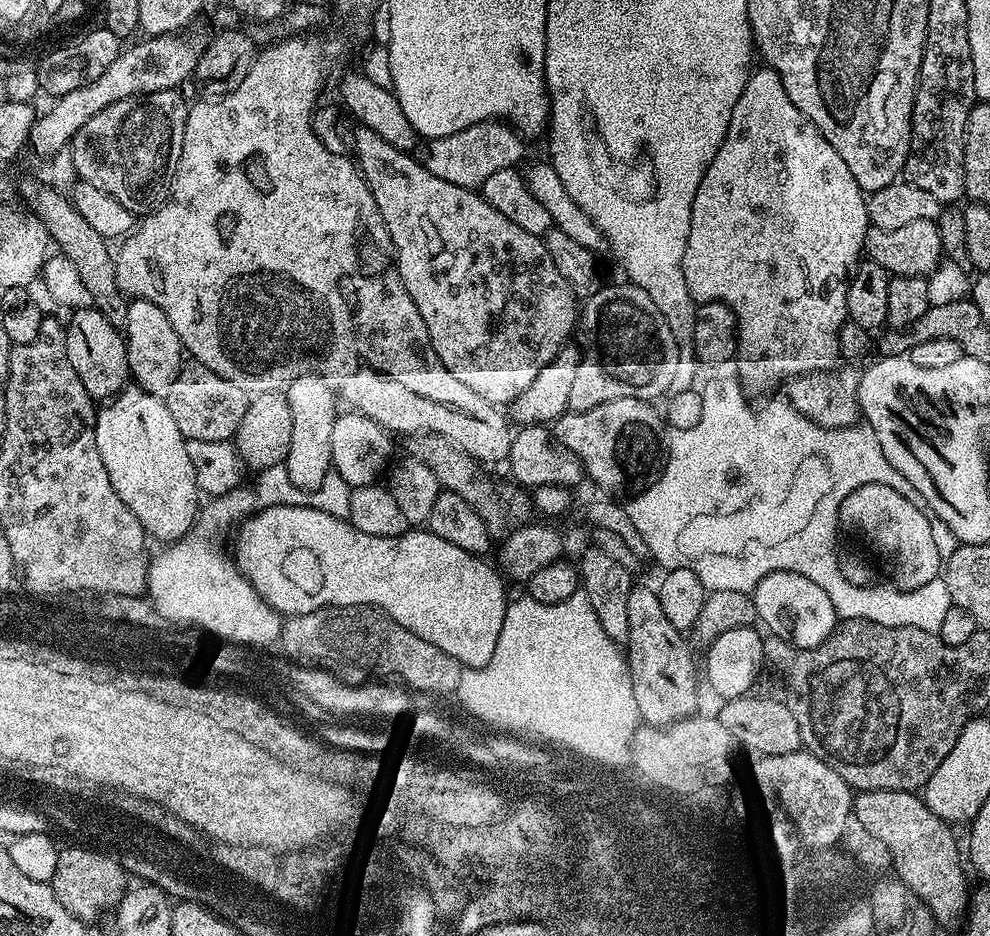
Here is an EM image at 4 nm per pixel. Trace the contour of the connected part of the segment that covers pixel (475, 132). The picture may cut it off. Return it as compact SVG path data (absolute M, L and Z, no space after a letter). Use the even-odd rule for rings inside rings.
M483 120L481 124L470 126L458 134L443 136L437 140L428 140L428 153L422 156L424 167L438 178L454 186L483 189L486 178L503 168L516 168L524 156L524 144L519 132L507 122Z

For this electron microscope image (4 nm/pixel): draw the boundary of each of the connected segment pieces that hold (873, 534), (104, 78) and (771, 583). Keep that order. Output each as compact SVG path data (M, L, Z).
M858 486L858 490L850 493L846 502L842 502L839 523L861 532L888 559L892 576L896 579L893 580L895 587L907 590L926 586L926 582L941 575L942 559L934 546L933 531L926 514L898 494L897 490L890 490L890 486Z
M173 34L170 36L148 36L140 38L137 44L125 47L110 62L109 68L94 82L86 82L78 90L70 90L70 94L59 97L56 104L48 113L39 115L36 123L32 125L30 137L30 148L33 148L38 155L49 158L62 146L71 145L72 140L106 106L114 106L119 100L129 100L135 96L145 96L155 92L170 92L179 89L179 84L184 84L193 79L196 64L199 61L202 51L201 45L194 41L187 40L184 34Z
M797 572L766 574L762 582L750 593L756 607L756 619L765 624L771 635L780 636L795 648L816 648L832 637L838 627L838 617L830 594Z

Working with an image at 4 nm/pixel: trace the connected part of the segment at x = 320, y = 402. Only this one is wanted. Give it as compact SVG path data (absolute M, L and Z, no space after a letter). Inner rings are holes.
M319 374L303 376L290 382L286 395L290 402L290 416L294 418L294 434L290 434L286 467L294 486L311 490L322 486L326 474L333 471L332 435L338 415L338 396L333 385Z

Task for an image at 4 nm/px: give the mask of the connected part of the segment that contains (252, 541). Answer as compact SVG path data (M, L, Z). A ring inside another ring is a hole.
M275 504L272 508L262 508L255 516L249 516L247 520L243 521L239 525L238 531L240 533L236 536L234 563L254 586L256 593L281 617L291 618L310 614L317 612L320 608L345 608L346 606L378 608L390 618L394 618L394 622L398 622L398 626L406 626L411 632L418 634L418 638L426 638L426 642L438 646L438 650L446 650L446 654L454 657L464 668L486 666L486 662L490 662L490 658L494 654L494 646L498 646L500 624L504 620L506 607L506 599L504 600L505 581L502 579L501 573L495 567L492 569L487 564L487 559L471 556L466 550L458 550L458 546L454 546L454 542L446 542L446 538L438 538L438 534L427 530L407 530L400 536L375 537L374 534L364 534L361 530L356 529L348 520L339 520L338 517L326 514L315 506L302 504Z

